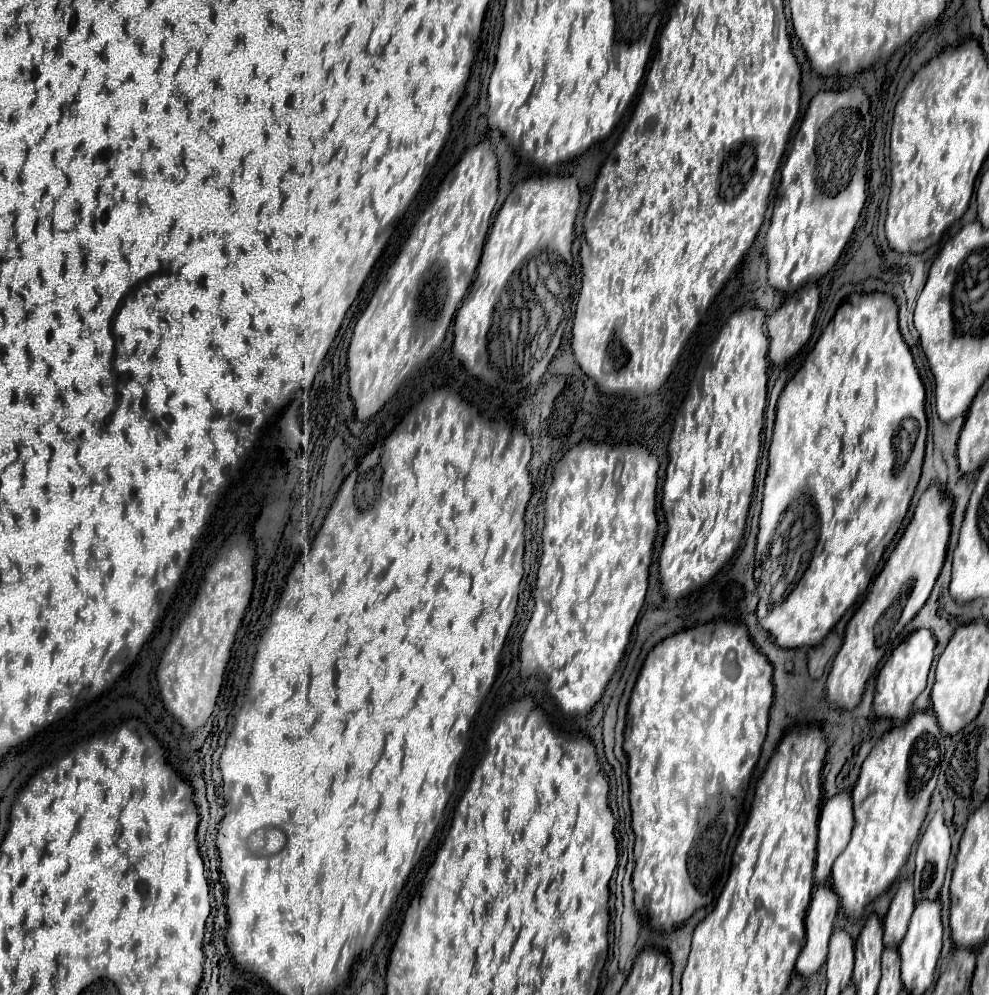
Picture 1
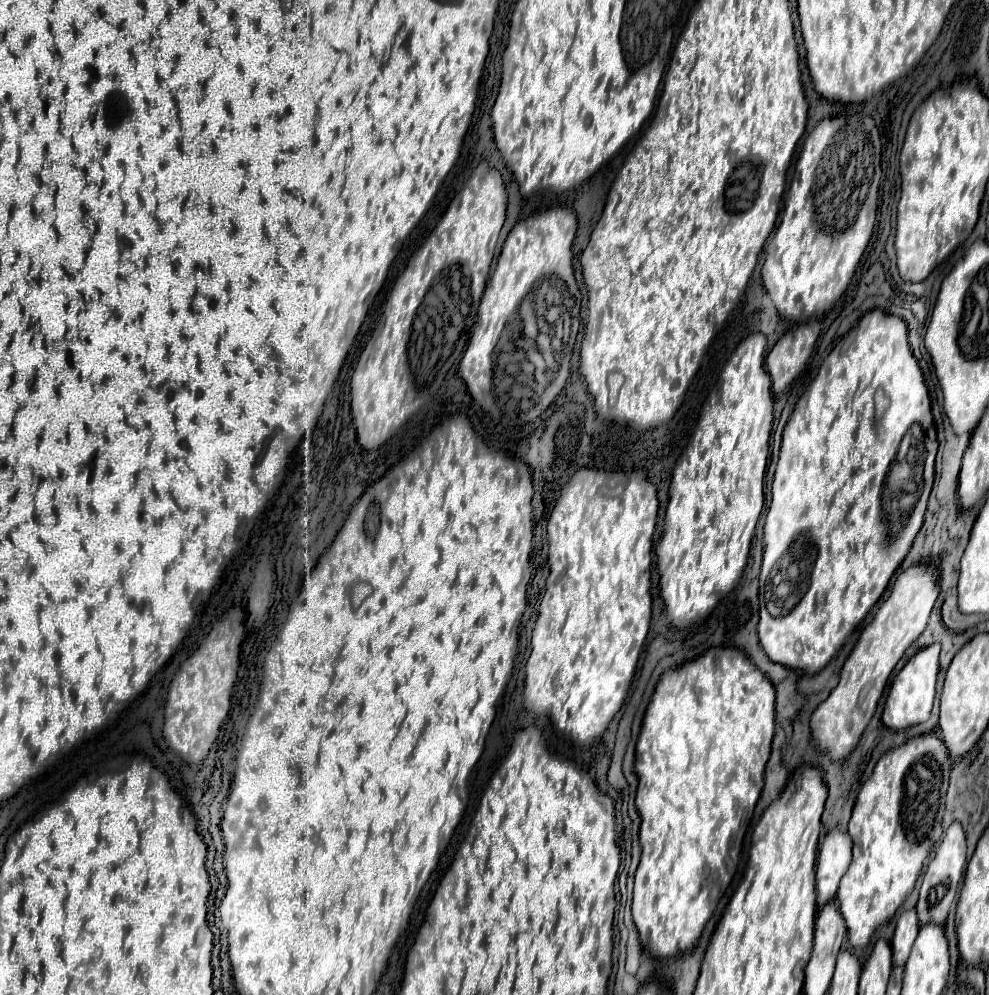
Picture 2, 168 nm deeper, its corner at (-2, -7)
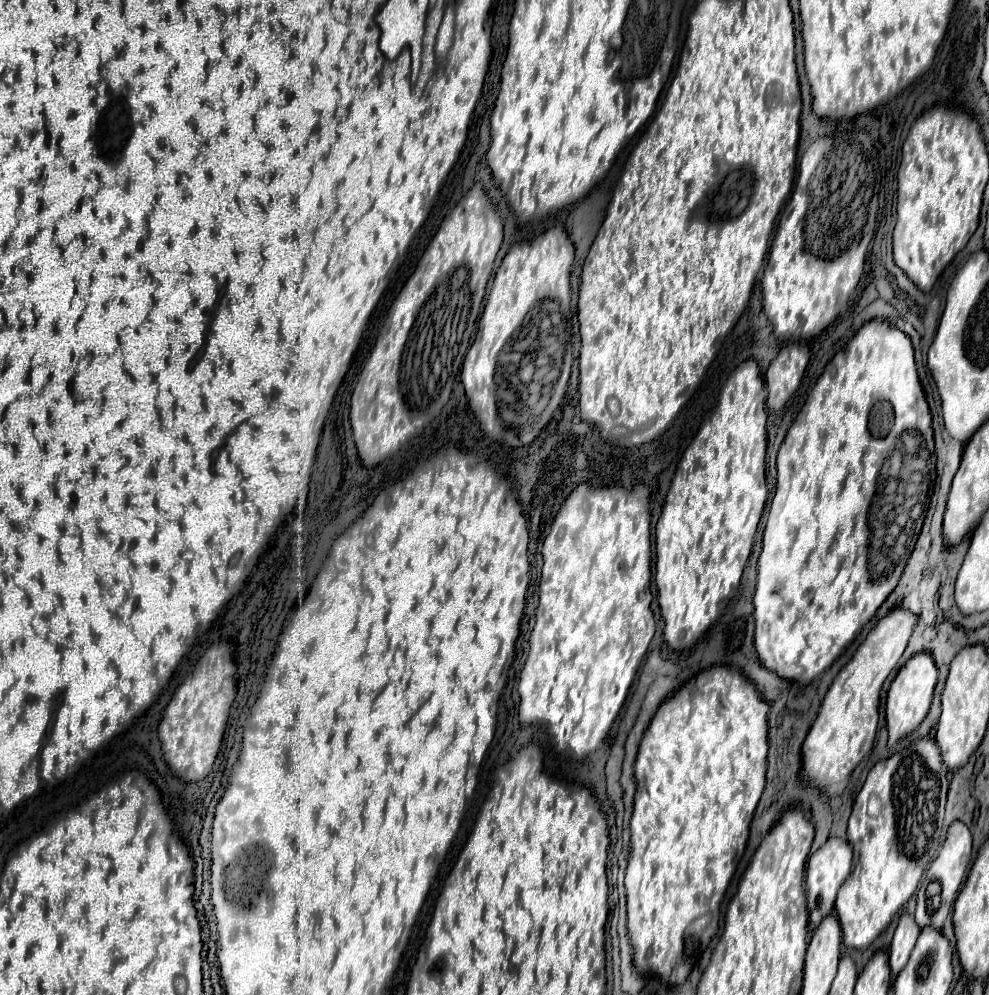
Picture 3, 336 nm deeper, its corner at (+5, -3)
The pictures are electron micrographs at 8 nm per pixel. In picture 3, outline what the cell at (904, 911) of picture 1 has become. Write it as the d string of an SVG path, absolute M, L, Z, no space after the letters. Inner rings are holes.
M903 914L899 918L899 926L895 930L893 944L889 948L889 966L891 966L893 976L897 976L903 970L903 966L907 964L907 960L913 952L913 946L919 938L919 932L921 932L921 928L915 924L911 914Z

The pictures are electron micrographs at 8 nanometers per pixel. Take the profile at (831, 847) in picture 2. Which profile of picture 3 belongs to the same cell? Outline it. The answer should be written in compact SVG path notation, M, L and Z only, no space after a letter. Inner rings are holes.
M831 836L809 858L807 874L805 874L805 894L807 894L807 912L809 912L811 928L817 928L817 924L821 924L821 920L825 916L829 916L829 912L833 912L837 890L847 880L847 876L851 874L851 866L853 866L853 848L851 848L851 844L845 842L845 840L839 840L835 836Z

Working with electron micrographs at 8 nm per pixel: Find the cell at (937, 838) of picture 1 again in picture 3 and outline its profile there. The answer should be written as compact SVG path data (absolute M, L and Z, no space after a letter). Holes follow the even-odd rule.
M953 822L949 832L947 832L947 840L941 846L937 858L931 862L925 878L921 880L919 888L917 888L917 912L915 912L915 922L925 928L925 926L933 926L937 930L941 930L945 918L951 912L953 906L953 898L957 898L959 886L967 876L967 868L971 862L971 850L973 850L973 838L969 828L963 822Z

